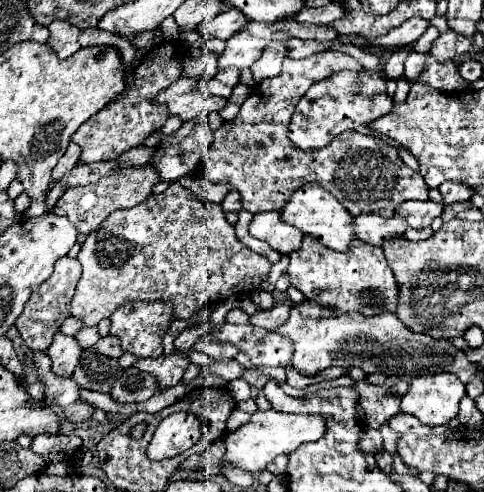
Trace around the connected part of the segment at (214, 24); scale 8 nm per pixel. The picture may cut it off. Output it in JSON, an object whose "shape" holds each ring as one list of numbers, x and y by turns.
{"shape":[[228,8,226,12,218,14,216,18,202,22,200,24,200,32,204,38,216,36,220,40,228,40,232,34,236,34,236,30,242,30,250,20,244,18,244,14,240,14,240,10,232,10]]}

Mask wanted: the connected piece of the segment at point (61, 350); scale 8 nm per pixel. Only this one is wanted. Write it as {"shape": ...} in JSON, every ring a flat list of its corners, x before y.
{"shape":[[56,332,52,346,46,350,46,354,52,360,52,372,58,376,72,376,74,366,80,360,80,352,82,348,74,338,68,338,62,332]]}

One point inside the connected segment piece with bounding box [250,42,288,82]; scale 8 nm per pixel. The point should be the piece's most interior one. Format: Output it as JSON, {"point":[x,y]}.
{"point":[270,63]}

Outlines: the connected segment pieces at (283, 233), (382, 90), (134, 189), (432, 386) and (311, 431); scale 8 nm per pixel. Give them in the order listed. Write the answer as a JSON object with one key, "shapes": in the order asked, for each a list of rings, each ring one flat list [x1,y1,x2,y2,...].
{"shapes":[[[278,210,254,214,254,218,250,222,250,234,258,240,268,242,280,254,290,254,292,250,298,250,300,242,304,238,304,234,300,234,300,230,296,230,292,224,288,224,280,218]],[[342,70,326,80,312,84,310,90,300,98,288,126,288,138,300,150,318,150,328,146,330,140,344,130,372,124,376,118,388,114,392,106,394,102,386,94,386,82,380,74,376,74,376,70]],[[142,166,142,168,124,168,116,170,116,174,104,176,94,184,80,186,80,188,68,188,60,200,54,206,56,216,66,216,82,234,90,234,102,226,106,216,114,210,120,208,132,208,140,202,144,202,152,194,152,186,158,184,158,174,152,166]],[[432,374,410,382,400,410,416,416,426,426,440,426,458,416,458,402,464,396,466,386,456,374]],[[258,410,252,414,250,422,240,426,236,432,230,432,226,436,226,454,222,462,228,462,236,468,248,470,248,472,262,472,276,456,280,454,292,454,300,444,320,440,324,436,324,418,320,414,284,414,280,410]]]}

